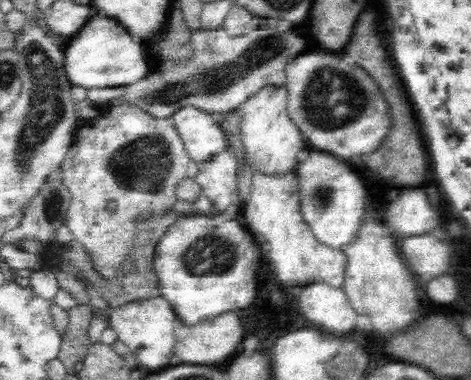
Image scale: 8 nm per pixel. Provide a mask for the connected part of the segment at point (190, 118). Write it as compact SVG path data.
M184 106L172 115L192 161L208 162L228 146L224 130L213 116L194 106Z

